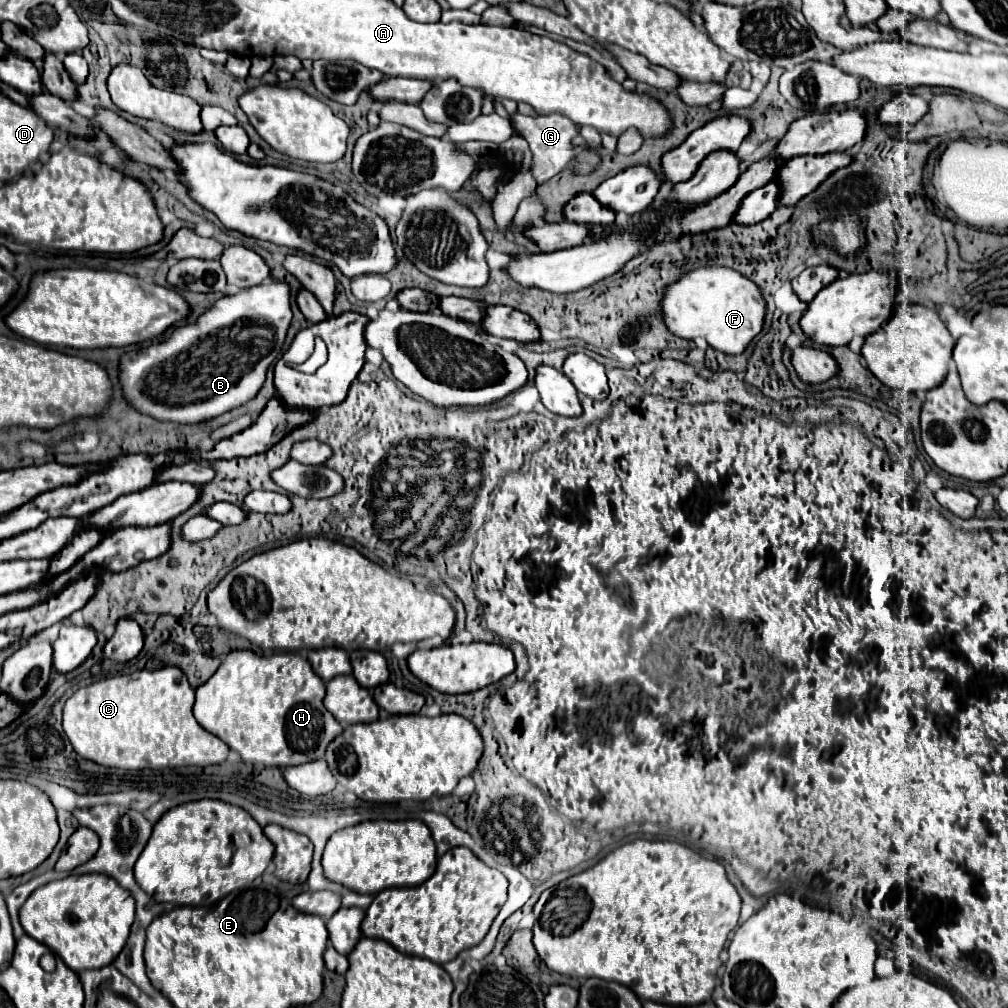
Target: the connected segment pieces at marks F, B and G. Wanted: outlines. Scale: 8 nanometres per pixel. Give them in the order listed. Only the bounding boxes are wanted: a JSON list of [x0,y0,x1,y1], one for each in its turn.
[[659,266,765,354],[121,280,291,424],[513,114,583,184]]

